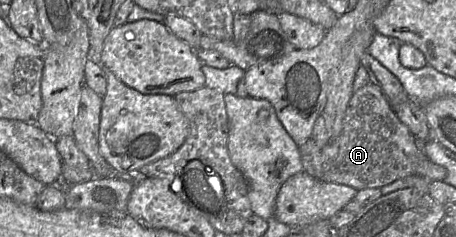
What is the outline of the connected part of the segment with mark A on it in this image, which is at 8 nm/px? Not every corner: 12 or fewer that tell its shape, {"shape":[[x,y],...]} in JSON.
{"shape":[[381,89],[352,95],[303,171],[356,190],[415,174],[418,140]]}

